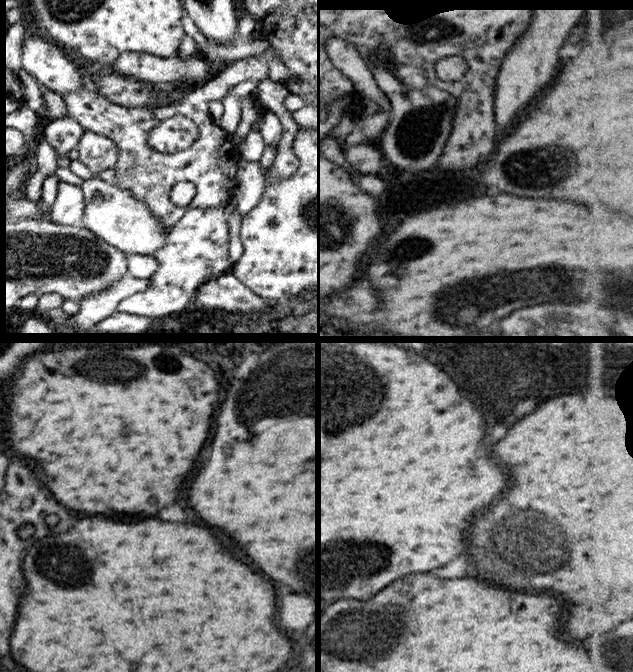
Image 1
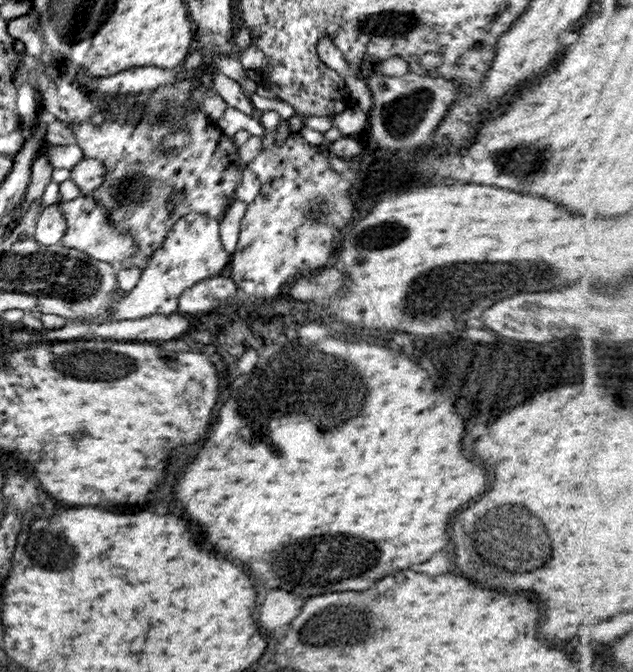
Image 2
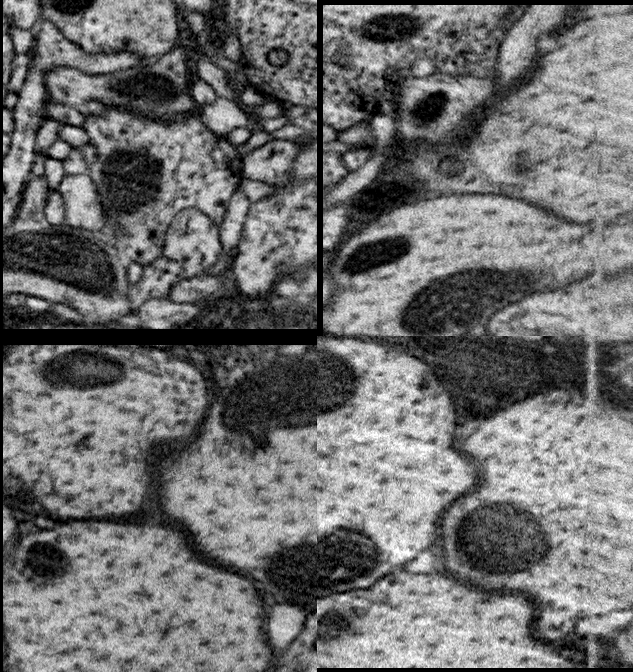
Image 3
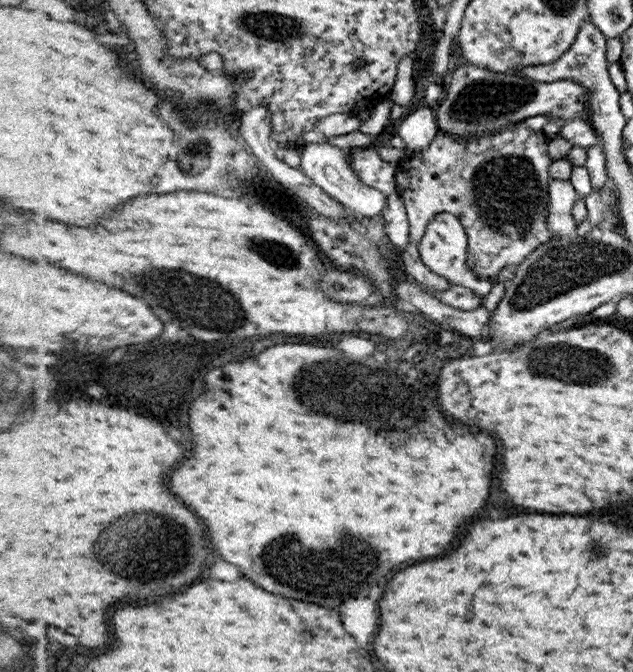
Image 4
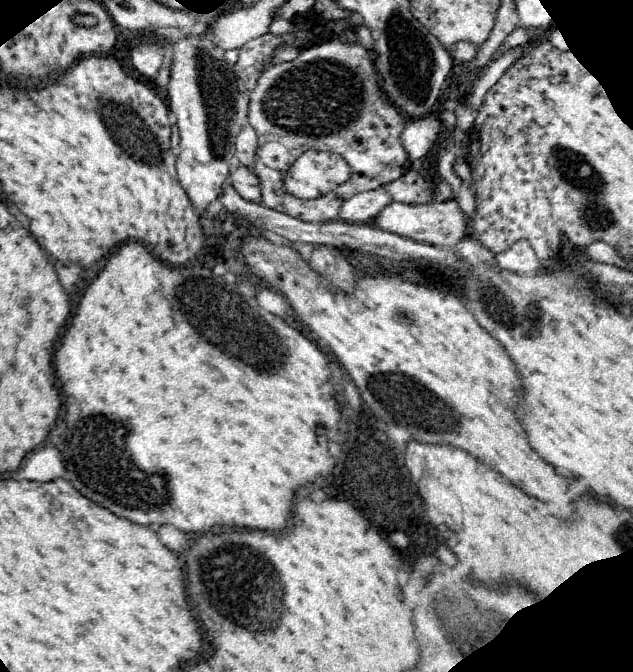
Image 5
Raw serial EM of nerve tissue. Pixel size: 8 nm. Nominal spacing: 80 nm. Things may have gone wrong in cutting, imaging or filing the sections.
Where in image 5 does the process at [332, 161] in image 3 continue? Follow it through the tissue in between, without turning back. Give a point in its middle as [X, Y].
[442, 223]

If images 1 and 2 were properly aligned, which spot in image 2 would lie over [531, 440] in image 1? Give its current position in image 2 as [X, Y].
[525, 432]

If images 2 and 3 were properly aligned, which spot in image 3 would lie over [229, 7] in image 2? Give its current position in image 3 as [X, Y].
[220, 0]

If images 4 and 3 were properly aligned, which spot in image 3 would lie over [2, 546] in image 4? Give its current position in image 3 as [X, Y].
[630, 542]

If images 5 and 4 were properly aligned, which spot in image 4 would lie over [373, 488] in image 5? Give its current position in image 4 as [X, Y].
[158, 386]

